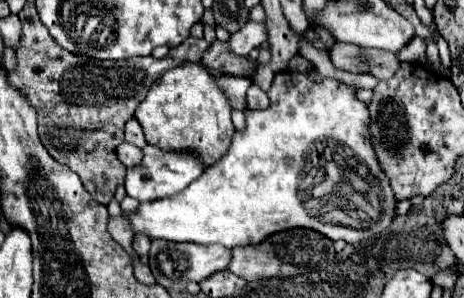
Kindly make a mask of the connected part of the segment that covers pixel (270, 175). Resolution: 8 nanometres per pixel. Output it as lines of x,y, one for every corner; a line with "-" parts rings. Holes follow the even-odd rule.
317,70
277,72
275,80
267,92
269,102
271,102
269,108
245,112
245,128
235,130
233,144
227,150
227,154
221,158
223,162
207,168
205,174
201,174
201,178
191,182
183,192
169,196
169,198
163,198
163,200
141,204
135,214
125,214
125,218
133,226
133,232
145,234
151,240
161,238
161,240
173,240
173,242
223,244
227,248
257,244
257,242
263,242
269,234
275,234
281,230
291,230
291,228
317,230
319,234
325,234
333,242
345,240
347,244
355,244
355,242
361,242
373,234
379,234
381,230
385,230
393,222
397,198
389,186
387,174
383,174
383,170
377,162
377,156
373,154
373,148
369,146
369,108
365,102
361,102
357,98
355,90
357,88
347,86
339,80
321,78
-
329,140
335,144
349,146
349,150
353,150
355,160
359,162
359,166
365,168
367,174
379,172
379,174
371,174
371,180
367,176
363,206
357,206
357,220
353,218
353,214
349,214
349,226
345,226
345,222
341,222
337,218
337,216
341,216
339,204
315,200
313,196
299,200
301,180
305,178
305,162
313,160
313,154
317,154
315,146
329,144

